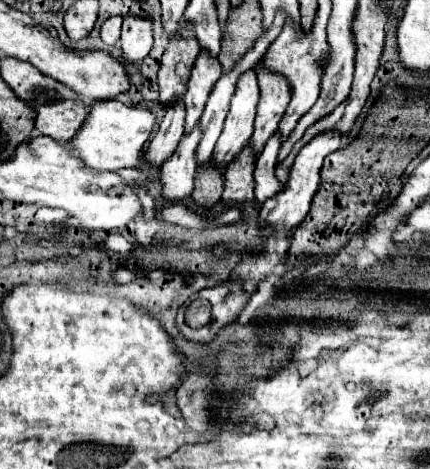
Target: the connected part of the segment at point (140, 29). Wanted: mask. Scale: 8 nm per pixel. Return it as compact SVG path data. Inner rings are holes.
M125 17L123 33L119 39L123 59L131 63L143 61L153 47L153 29L149 17Z

